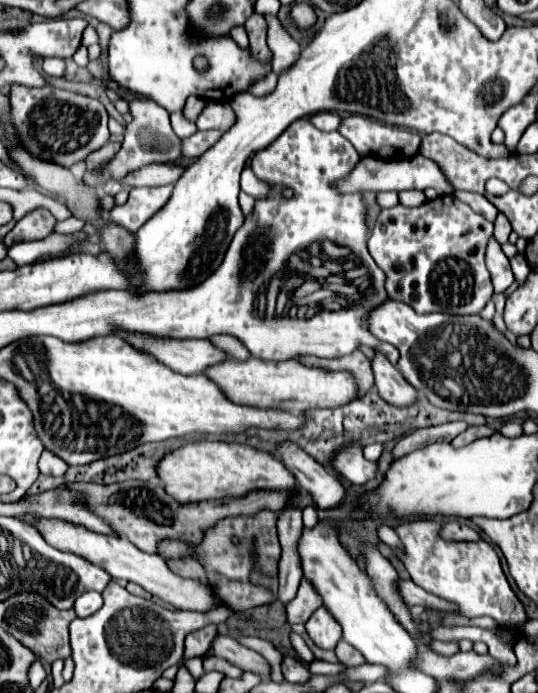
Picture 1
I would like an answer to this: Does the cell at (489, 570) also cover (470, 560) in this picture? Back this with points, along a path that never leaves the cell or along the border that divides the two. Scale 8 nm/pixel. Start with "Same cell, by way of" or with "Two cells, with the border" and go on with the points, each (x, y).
Same cell, by way of (479, 566)

